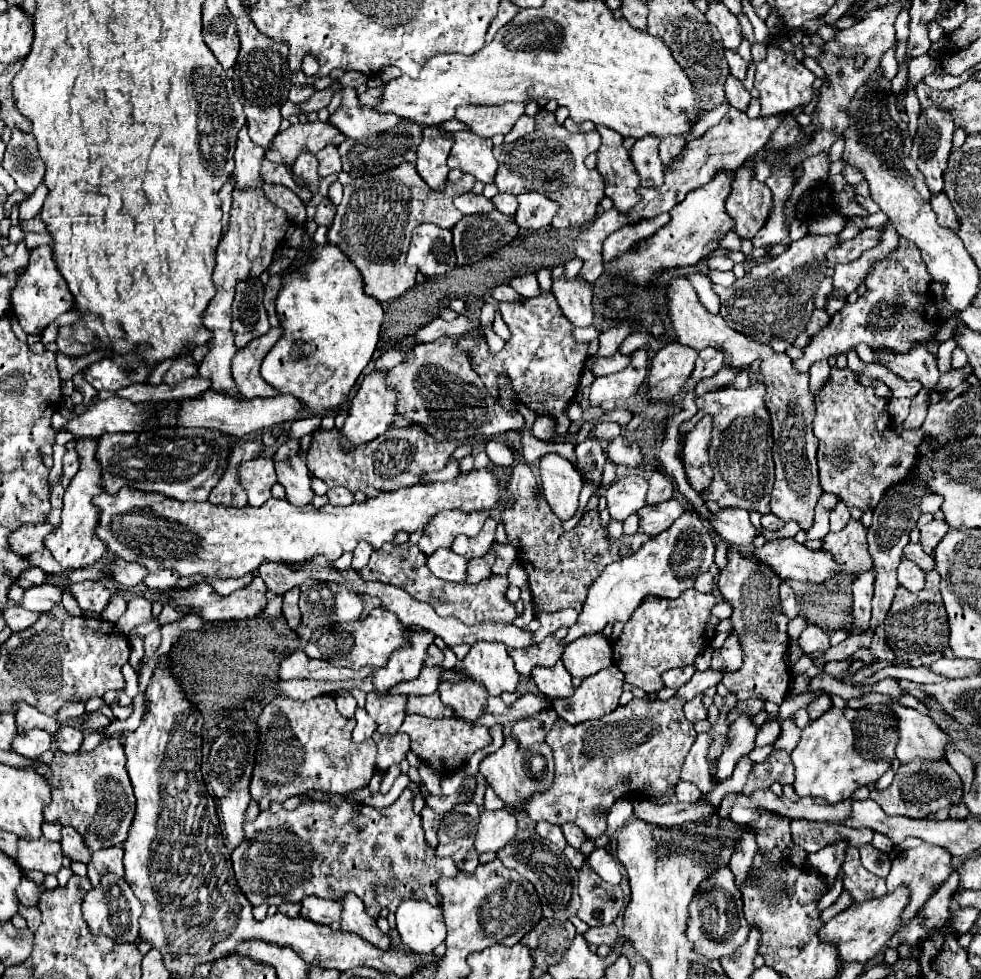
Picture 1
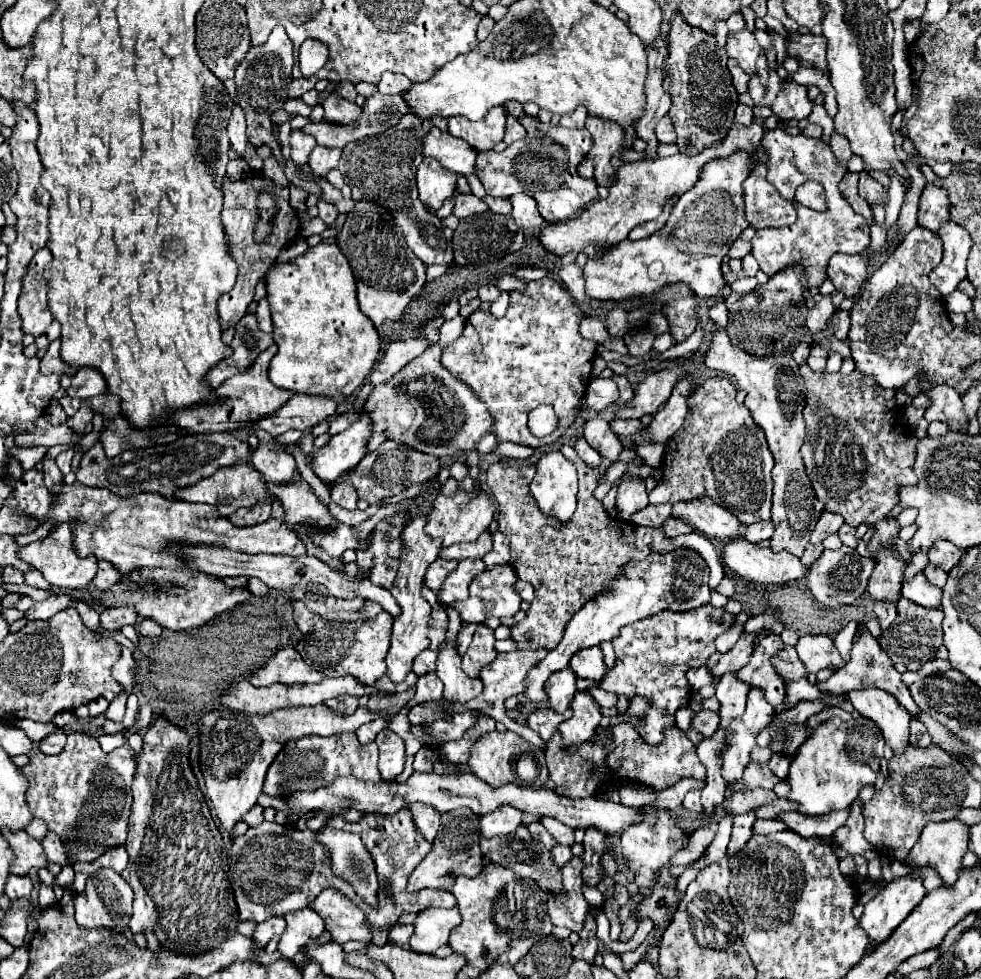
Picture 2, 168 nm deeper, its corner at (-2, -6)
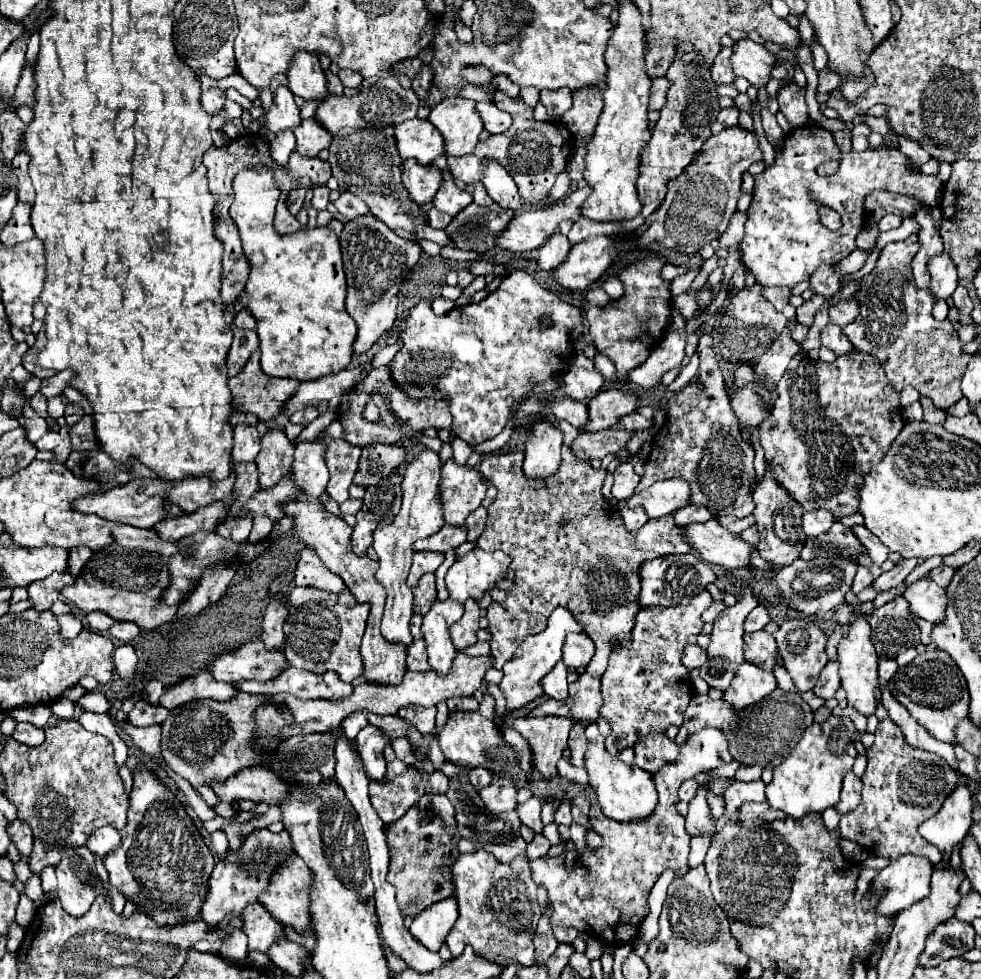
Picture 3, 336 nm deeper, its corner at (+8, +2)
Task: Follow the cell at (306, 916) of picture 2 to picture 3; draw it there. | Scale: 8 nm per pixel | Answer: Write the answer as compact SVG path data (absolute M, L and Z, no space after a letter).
M258 902L242 912L242 932L248 936L248 952L266 952L274 940L286 940L284 926Z

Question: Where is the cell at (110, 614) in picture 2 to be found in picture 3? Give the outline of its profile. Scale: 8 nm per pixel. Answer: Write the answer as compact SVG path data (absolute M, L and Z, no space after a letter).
M90 612L90 616L86 616L86 620L88 620L90 630L100 632L100 634L106 634L108 628L114 624L114 620L110 616L106 616L104 612Z

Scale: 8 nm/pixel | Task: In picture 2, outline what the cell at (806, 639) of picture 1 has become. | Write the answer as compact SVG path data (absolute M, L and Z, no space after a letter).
M800 636L798 644L796 644L798 656L804 662L808 672L818 672L822 668L830 668L830 666L838 666L842 664L842 656L836 650L834 642L828 636Z

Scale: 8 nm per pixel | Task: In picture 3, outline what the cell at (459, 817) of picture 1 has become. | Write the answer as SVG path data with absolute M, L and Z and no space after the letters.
M424 794L402 820L388 824L388 848L390 848L390 868L388 882L396 888L396 902L402 918L418 916L430 904L440 902L454 894L450 866L458 858L458 840L462 838L455 825L445 824L438 814L450 814L438 808L440 798L436 794Z

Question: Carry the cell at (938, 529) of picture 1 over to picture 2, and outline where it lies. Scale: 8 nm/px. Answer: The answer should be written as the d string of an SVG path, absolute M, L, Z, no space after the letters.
M938 540L938 542L936 542L932 548L928 548L928 552L926 552L928 560L930 560L932 564L944 568L946 572L960 562L962 554L964 554L964 550L956 548L956 546L954 546L952 542L948 542L948 540Z

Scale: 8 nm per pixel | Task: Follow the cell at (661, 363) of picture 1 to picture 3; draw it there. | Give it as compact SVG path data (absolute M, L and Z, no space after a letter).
M616 388L598 392L598 396L594 396L588 402L590 424L586 424L586 430L596 432L596 430L616 426L620 416L634 412L636 402L638 402L638 396L634 392L624 392L624 390L616 390Z

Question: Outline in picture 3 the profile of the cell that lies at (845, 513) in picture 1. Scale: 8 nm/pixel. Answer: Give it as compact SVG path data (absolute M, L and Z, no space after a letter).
M854 526L852 530L854 530L854 534L860 538L862 545L866 547L873 563L881 566L887 560L889 549L865 526Z

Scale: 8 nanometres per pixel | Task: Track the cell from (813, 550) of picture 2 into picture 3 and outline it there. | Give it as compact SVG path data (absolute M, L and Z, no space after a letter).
M834 522L832 528L816 538L808 538L802 550L804 560L814 560L818 556L842 556L858 564L858 558L866 552L862 542L854 536L850 528L840 522Z

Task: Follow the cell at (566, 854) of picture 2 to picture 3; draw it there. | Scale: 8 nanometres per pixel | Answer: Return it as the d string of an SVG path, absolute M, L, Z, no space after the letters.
M536 834L536 836L534 836L534 840L526 846L526 854L528 854L528 858L530 858L530 860L536 860L536 858L546 856L548 848L550 848L550 842L548 842L542 834Z

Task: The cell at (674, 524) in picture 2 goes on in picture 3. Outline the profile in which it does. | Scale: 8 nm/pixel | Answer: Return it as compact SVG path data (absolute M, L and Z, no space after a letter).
M688 504L686 508L680 508L672 516L674 516L674 520L676 520L678 526L686 526L686 524L692 524L692 522L706 522L706 520L712 518L712 514L708 512L708 508L694 506L694 504Z

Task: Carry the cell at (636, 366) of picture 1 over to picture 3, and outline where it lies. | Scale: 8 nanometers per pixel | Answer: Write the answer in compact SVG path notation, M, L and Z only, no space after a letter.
M572 368L558 376L558 384L560 384L560 390L564 396L578 400L578 402L586 402L602 390L604 378L596 370Z

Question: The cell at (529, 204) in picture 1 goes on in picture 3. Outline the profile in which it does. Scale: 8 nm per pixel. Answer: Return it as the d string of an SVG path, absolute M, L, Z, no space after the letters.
M486 160L484 162L484 178L480 180L488 192L488 196L502 208L512 208L520 210L518 202L518 188L514 180L508 176L508 172L496 162L496 160Z

